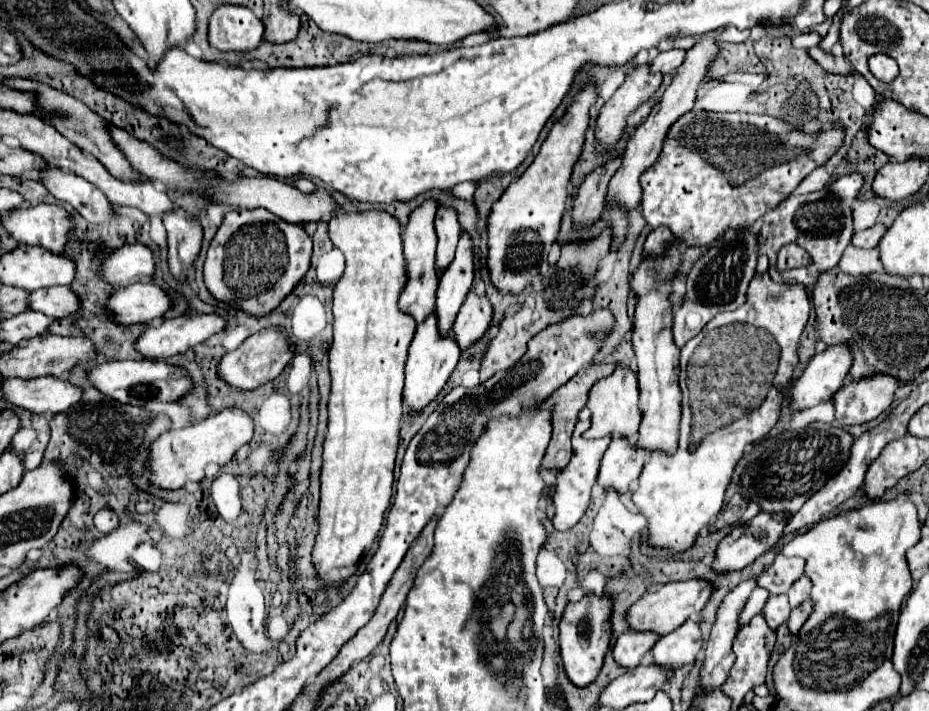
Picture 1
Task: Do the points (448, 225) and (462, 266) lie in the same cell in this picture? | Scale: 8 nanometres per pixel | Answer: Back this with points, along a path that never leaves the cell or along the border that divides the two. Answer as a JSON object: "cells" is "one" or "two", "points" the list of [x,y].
{"cells":"two","points":[[440,272],[446,270],[446,268],[448,268],[448,266],[453,262],[457,250],[457,245],[461,238],[461,233]]}

